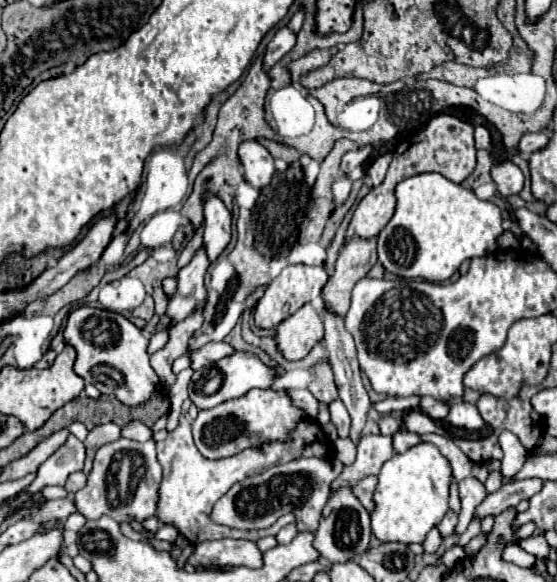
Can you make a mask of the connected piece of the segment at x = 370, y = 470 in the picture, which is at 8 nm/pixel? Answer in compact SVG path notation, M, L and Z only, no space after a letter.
M383 434L363 436L357 444L357 458L351 466L343 466L343 472L331 482L331 492L345 486L355 486L361 478L377 474L385 460L395 454L393 440Z

